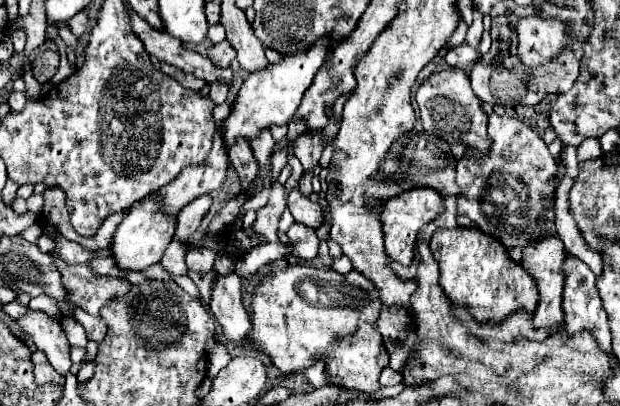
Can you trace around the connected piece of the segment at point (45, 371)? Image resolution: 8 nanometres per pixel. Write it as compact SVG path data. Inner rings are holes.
M36 350L32 354L32 362L34 362L34 376L38 380L38 384L46 384L46 382L54 382L54 384L60 384L64 386L64 376L58 374L50 362L46 360L46 354L42 350Z

